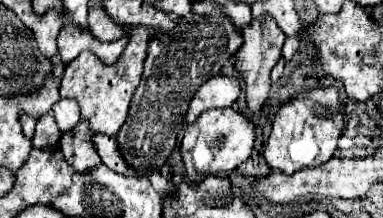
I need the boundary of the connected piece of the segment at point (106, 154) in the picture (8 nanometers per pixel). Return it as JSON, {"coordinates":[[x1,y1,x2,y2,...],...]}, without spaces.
{"coordinates":[[94,135,94,143,106,167,120,175,140,175,136,169,128,169,128,165,124,165,124,157,116,145,116,135]]}

